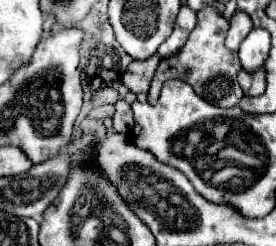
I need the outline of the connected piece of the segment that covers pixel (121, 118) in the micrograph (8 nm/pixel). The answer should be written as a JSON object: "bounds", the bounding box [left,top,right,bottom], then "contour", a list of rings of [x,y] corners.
{"bounds":[112,98,134,132],"contour":[[[122,98],[116,104],[116,114],[114,114],[112,120],[114,120],[114,130],[116,132],[128,132],[132,128],[132,124],[134,124],[130,104],[126,104]]]}

